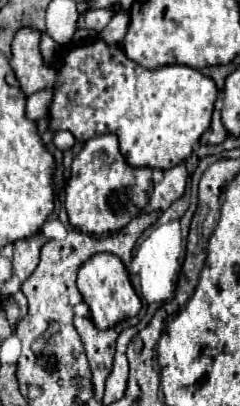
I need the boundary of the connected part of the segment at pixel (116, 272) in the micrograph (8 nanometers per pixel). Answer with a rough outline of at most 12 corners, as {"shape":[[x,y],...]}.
{"shape":[[98,253],[76,285],[98,329],[142,307],[124,263]]}

